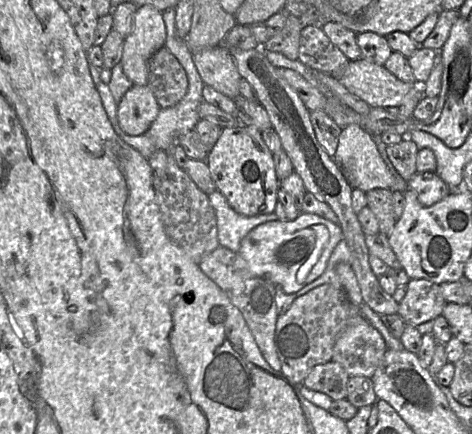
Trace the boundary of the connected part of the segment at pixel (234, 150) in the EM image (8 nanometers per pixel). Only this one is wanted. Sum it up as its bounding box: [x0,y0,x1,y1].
[206,127,280,217]

